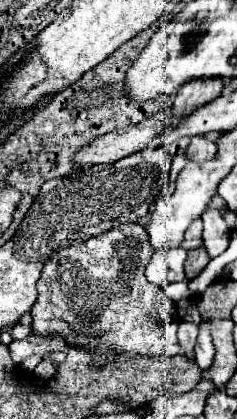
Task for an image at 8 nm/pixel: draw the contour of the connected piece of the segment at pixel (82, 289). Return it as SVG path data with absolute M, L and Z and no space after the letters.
M126 223L122 227L110 229L102 235L90 237L84 243L76 243L62 249L56 257L46 263L42 277L38 281L38 299L32 307L32 333L36 335L62 335L68 345L92 351L92 369L100 369L114 361L110 353L132 353L140 357L162 357L172 359L180 355L180 345L176 339L178 319L162 321L174 313L174 303L166 297L164 289L152 285L144 277L144 269L152 257L154 249L144 227L136 223Z

